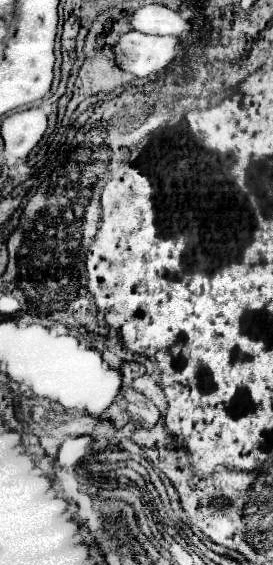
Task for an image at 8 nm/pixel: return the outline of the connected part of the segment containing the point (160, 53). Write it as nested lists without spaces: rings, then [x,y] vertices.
[[[128,31],[122,33],[112,45],[114,63],[122,71],[134,73],[140,79],[152,77],[170,65],[176,43],[176,37],[158,37]]]

